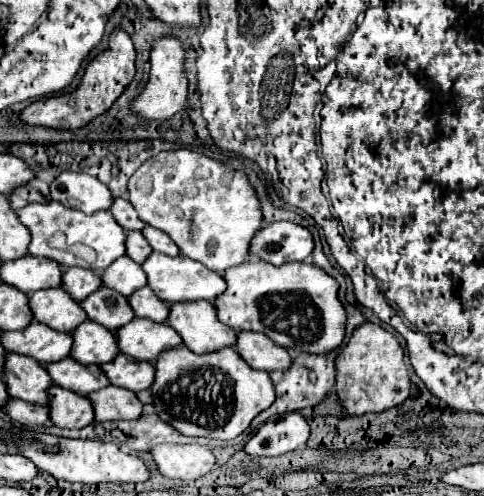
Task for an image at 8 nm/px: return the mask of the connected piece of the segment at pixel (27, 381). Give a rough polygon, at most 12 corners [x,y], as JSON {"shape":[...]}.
{"shape":[[7,356],[3,374],[11,398],[49,404],[53,380],[43,364]]}

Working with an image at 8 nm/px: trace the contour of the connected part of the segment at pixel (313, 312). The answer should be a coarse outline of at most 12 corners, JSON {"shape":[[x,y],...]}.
{"shape":[[307,262],[229,268],[217,316],[283,348],[343,344],[337,280]]}

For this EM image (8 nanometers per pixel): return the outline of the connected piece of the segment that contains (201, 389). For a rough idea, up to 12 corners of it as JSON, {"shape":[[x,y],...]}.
{"shape":[[235,348],[155,362],[157,414],[185,436],[231,440],[275,402]]}

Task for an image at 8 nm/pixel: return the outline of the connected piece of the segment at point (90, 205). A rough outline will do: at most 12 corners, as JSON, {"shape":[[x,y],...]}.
{"shape":[[61,172],[51,198],[85,214],[109,210],[111,190],[83,172]]}

